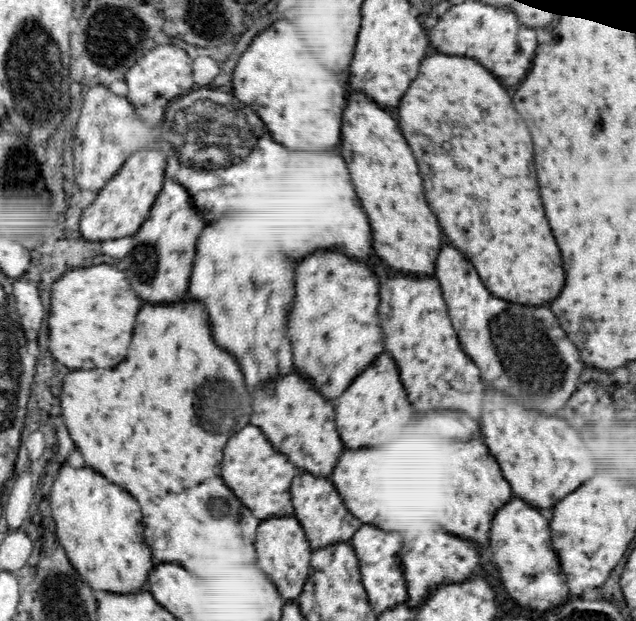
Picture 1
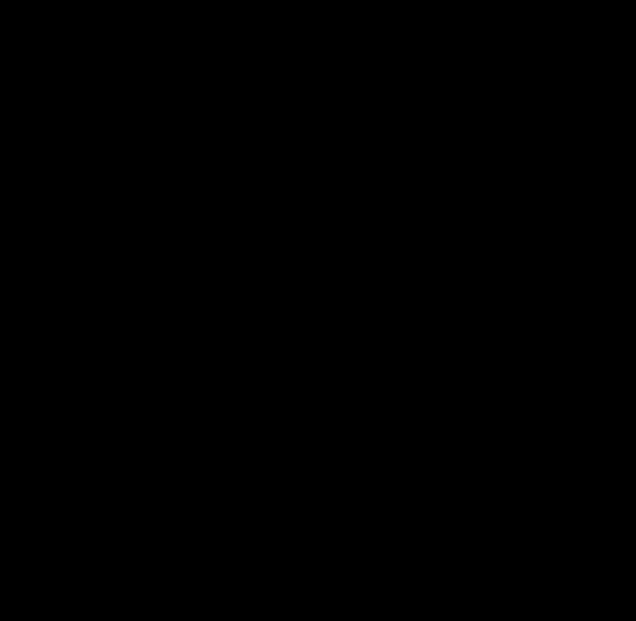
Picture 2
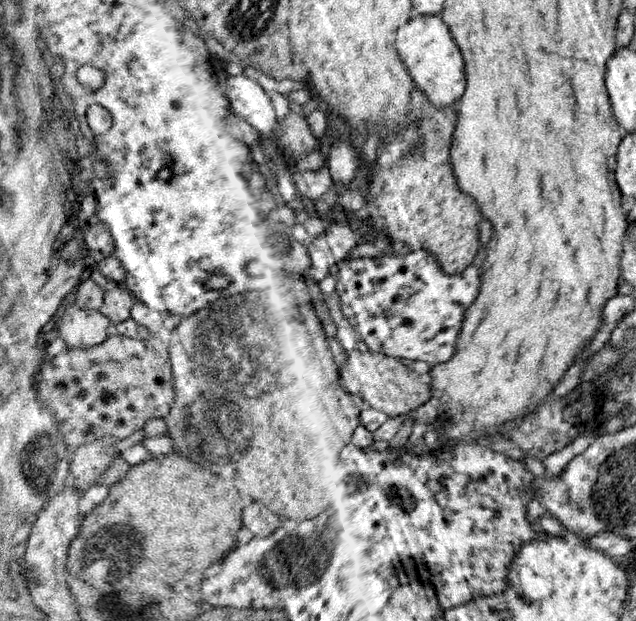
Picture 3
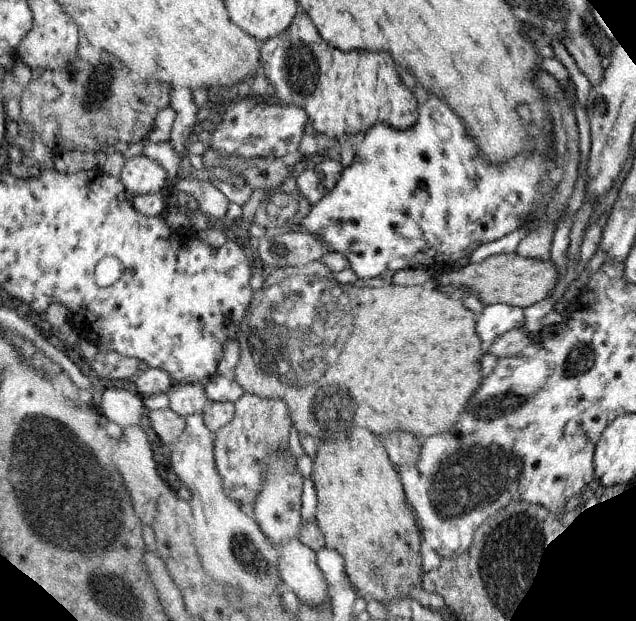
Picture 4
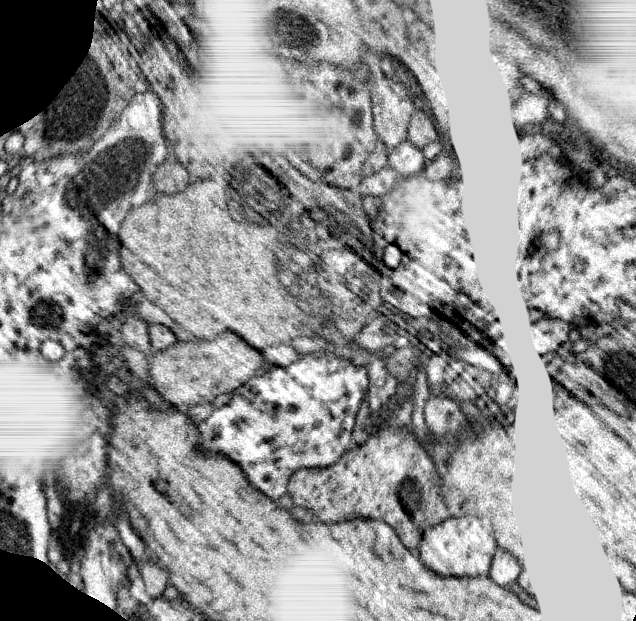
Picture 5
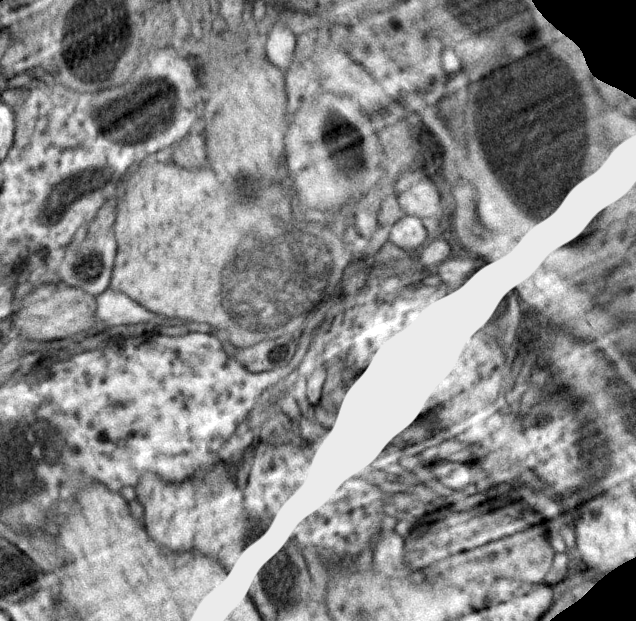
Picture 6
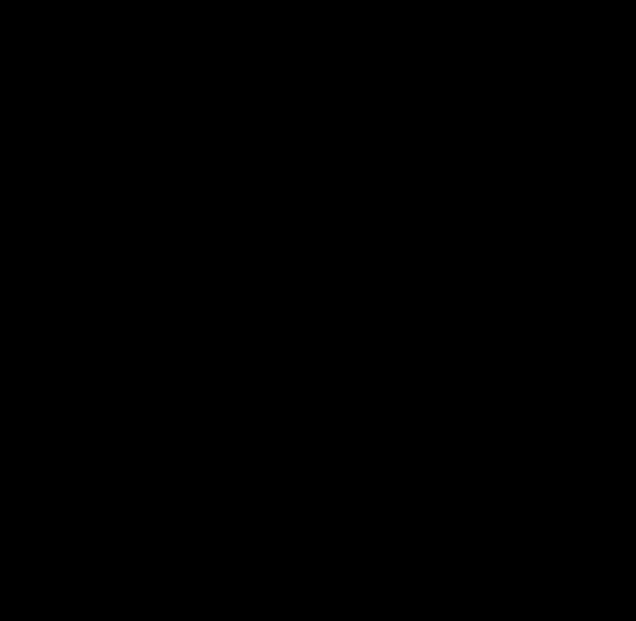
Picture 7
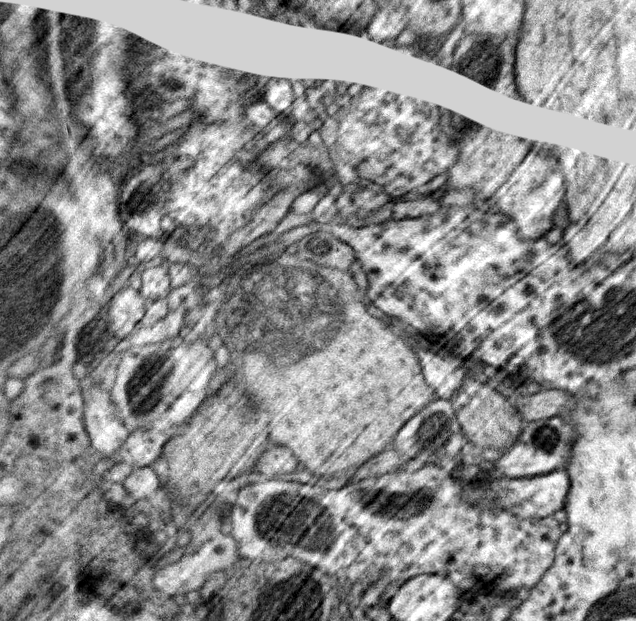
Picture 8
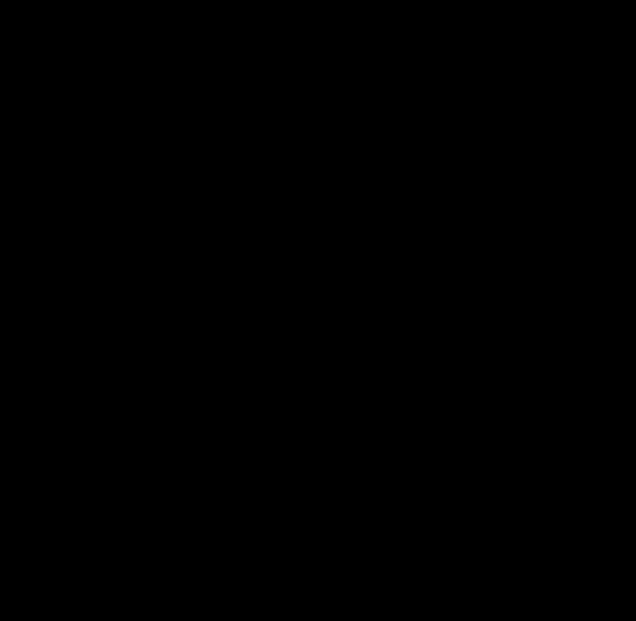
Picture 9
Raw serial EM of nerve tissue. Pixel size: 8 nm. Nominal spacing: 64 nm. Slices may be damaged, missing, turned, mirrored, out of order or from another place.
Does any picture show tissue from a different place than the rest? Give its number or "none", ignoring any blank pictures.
1

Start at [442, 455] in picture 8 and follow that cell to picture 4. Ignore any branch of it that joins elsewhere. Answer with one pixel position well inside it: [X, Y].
[502, 317]

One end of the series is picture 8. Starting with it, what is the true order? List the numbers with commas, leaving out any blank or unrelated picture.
8, 6, 4, 5, 3

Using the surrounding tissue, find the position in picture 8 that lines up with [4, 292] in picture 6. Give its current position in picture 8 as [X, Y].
[508, 466]

